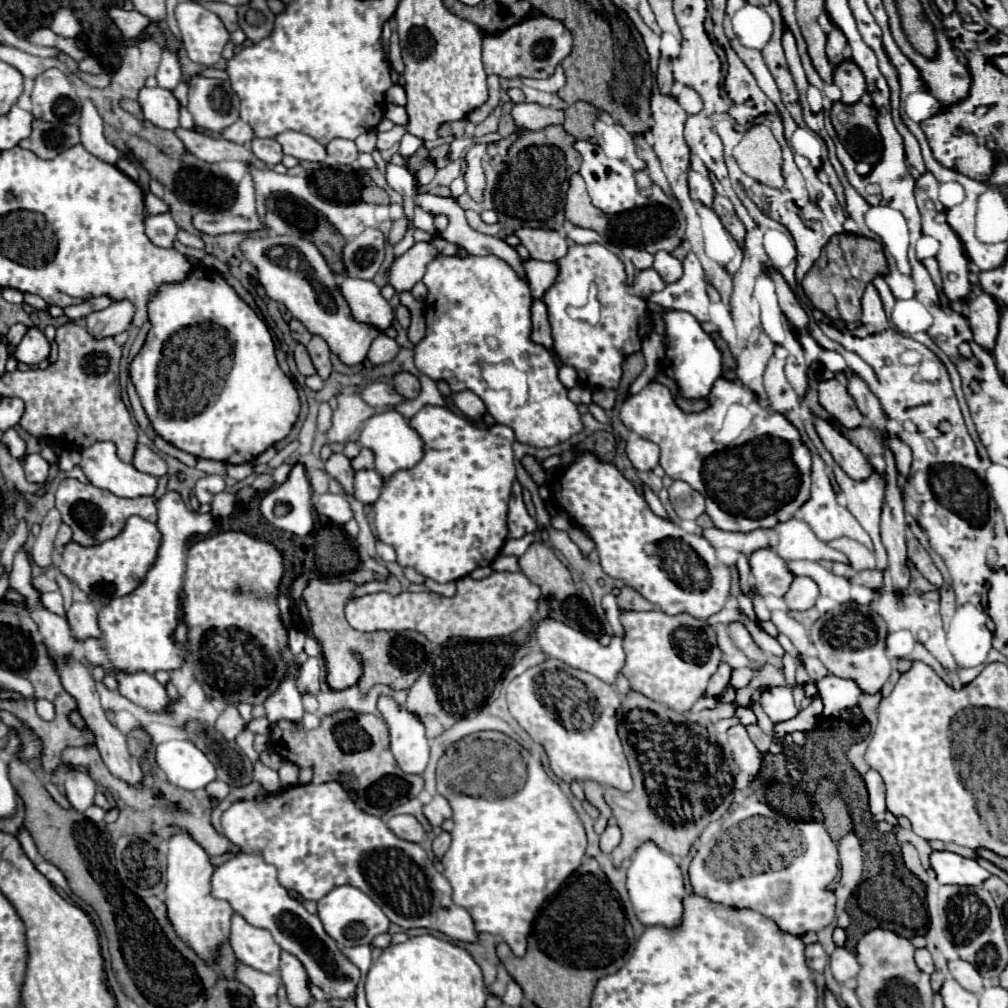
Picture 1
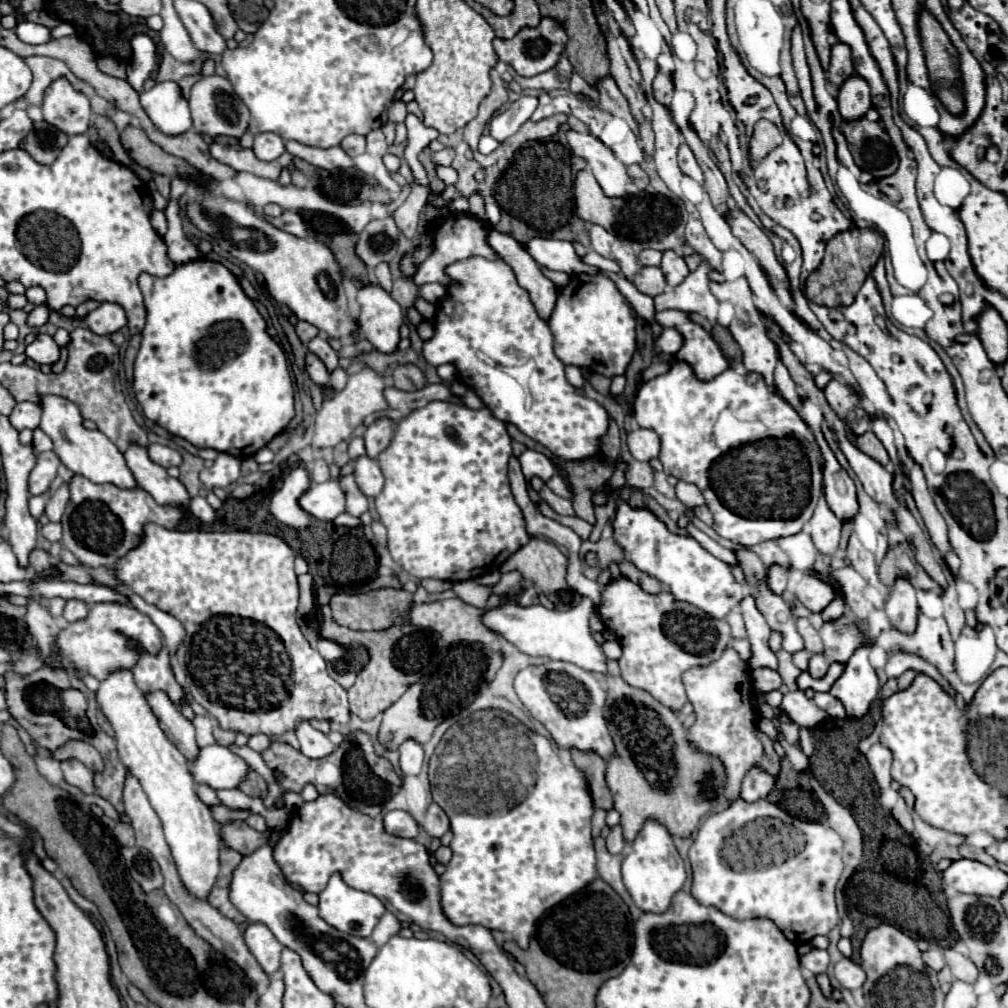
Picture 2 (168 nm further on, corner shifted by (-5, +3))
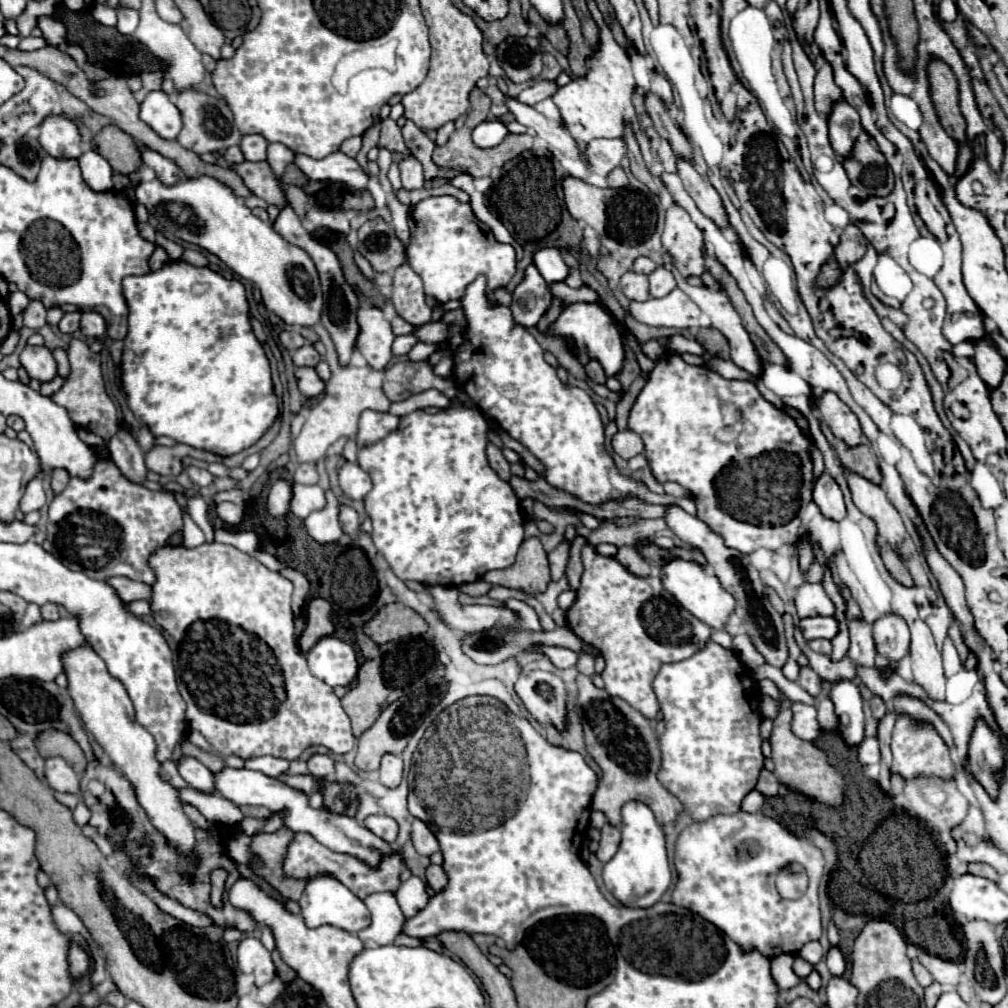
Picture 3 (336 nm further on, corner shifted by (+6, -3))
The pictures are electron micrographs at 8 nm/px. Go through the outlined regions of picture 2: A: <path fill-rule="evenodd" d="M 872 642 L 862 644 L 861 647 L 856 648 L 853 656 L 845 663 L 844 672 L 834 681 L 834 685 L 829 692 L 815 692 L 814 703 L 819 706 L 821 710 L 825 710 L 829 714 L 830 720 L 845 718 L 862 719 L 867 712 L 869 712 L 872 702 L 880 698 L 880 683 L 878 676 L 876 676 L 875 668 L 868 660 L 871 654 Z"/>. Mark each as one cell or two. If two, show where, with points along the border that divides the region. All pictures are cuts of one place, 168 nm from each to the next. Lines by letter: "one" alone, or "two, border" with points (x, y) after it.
A: two, border (828, 693), (831, 693), (840, 702), (846, 715)

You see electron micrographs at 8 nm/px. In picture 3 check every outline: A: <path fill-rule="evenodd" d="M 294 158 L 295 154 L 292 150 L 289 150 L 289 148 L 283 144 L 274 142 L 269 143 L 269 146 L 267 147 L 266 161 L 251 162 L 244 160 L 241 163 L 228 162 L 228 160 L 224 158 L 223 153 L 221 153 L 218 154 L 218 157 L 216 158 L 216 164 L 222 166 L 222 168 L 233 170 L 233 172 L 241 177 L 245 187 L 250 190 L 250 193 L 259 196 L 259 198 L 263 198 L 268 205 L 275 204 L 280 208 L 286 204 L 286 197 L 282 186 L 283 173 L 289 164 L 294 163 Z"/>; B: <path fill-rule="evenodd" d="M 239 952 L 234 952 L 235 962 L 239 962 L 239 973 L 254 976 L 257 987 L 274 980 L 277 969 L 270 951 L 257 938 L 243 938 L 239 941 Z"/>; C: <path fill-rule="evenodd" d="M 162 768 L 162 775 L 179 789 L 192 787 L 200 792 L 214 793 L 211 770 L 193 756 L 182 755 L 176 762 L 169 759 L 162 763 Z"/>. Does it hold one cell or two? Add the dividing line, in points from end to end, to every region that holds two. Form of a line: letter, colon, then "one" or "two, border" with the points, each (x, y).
A: two, border (265, 161), (272, 172), (281, 183)
B: one
C: two, border (174, 762), (177, 772), (192, 786)

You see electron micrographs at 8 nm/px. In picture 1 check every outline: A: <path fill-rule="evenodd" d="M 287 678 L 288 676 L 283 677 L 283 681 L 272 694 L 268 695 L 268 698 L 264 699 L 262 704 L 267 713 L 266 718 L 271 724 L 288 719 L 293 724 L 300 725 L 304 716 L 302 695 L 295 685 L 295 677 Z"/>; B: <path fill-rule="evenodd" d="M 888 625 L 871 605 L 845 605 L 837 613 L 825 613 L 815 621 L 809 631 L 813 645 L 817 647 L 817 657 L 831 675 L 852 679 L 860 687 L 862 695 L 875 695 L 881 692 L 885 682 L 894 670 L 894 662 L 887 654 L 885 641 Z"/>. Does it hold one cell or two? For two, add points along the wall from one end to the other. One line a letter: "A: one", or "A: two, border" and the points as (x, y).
A: one
B: one

